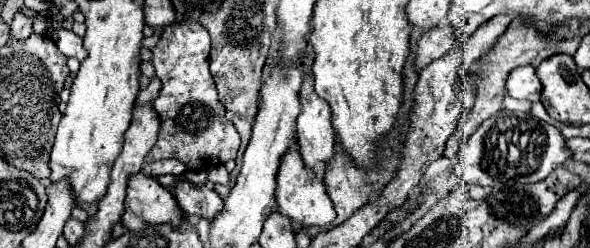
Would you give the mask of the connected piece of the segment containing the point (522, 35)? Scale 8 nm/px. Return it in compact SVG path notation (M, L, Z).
M512 22L508 26L508 30L498 38L498 42L492 46L492 50L488 50L488 54L484 54L484 58L480 58L480 62L474 62L470 66L460 68L460 78L462 78L464 86L476 86L476 98L474 98L472 110L468 114L464 112L460 116L460 122L458 122L452 138L448 138L446 148L444 148L444 158L454 158L460 148L460 142L468 134L472 134L482 120L498 114L498 110L502 108L502 96L506 90L506 78L508 78L510 70L514 70L516 66L522 66L522 64L534 64L538 54L542 52L542 48L550 48L554 44L560 44L560 40L556 40L554 36L544 38L534 28L530 28L522 22Z

